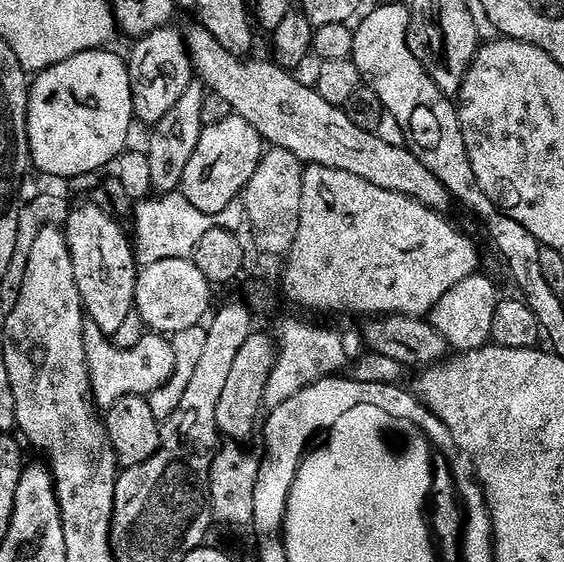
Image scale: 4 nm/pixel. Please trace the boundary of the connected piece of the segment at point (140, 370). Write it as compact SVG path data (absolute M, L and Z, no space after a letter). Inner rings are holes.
M85 318L82 345L86 349L86 365L92 382L92 398L97 408L107 409L127 395L147 396L154 389L166 385L170 373L174 373L174 349L171 338L155 333L145 333L142 341L134 349L118 349L111 338L104 335L94 325L94 321Z

